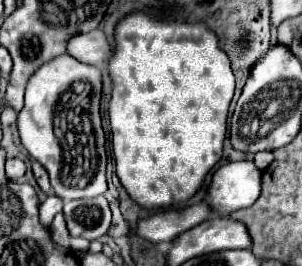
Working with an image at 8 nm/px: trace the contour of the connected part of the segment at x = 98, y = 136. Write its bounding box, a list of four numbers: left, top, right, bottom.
[17,53,107,199]

